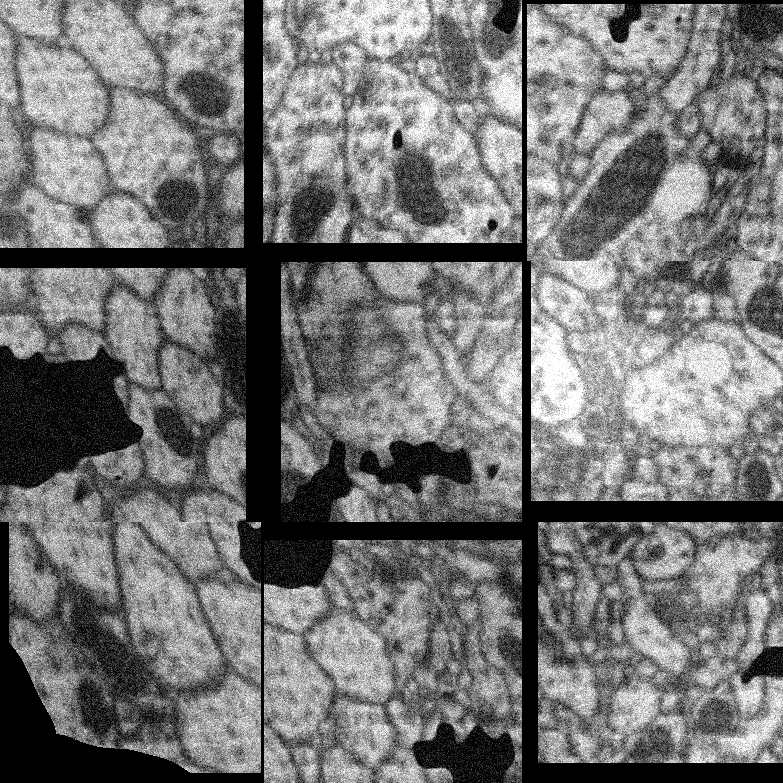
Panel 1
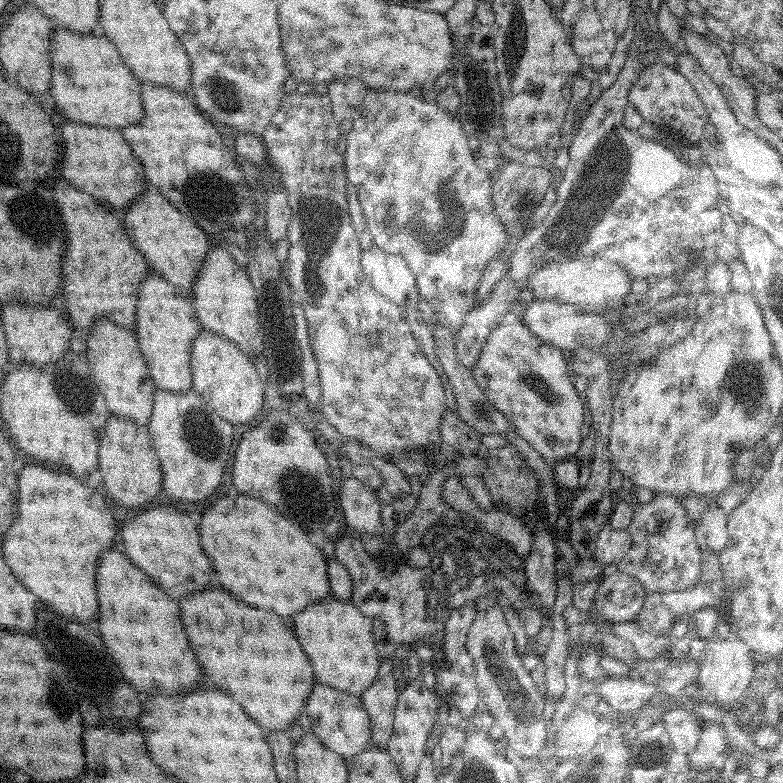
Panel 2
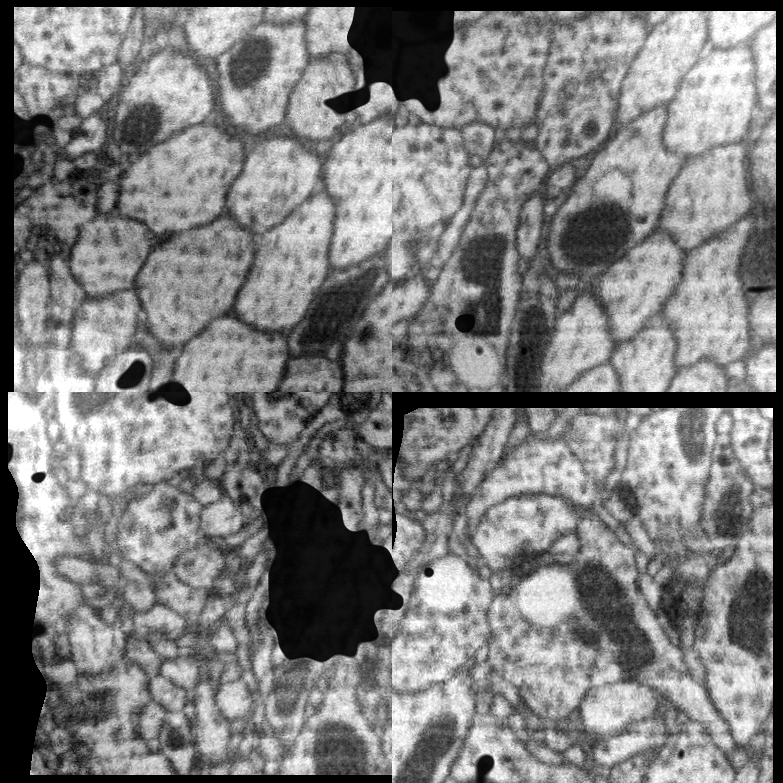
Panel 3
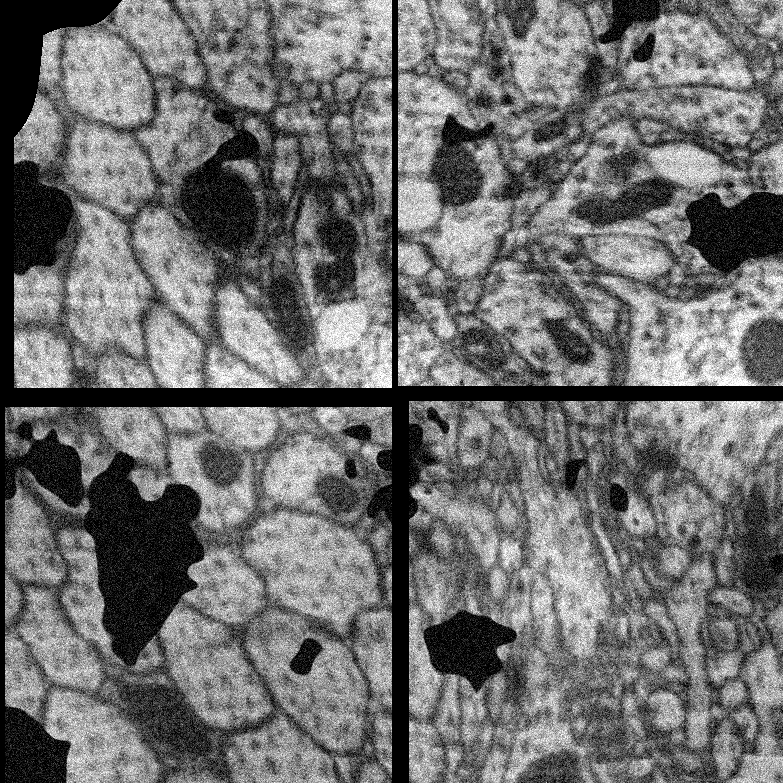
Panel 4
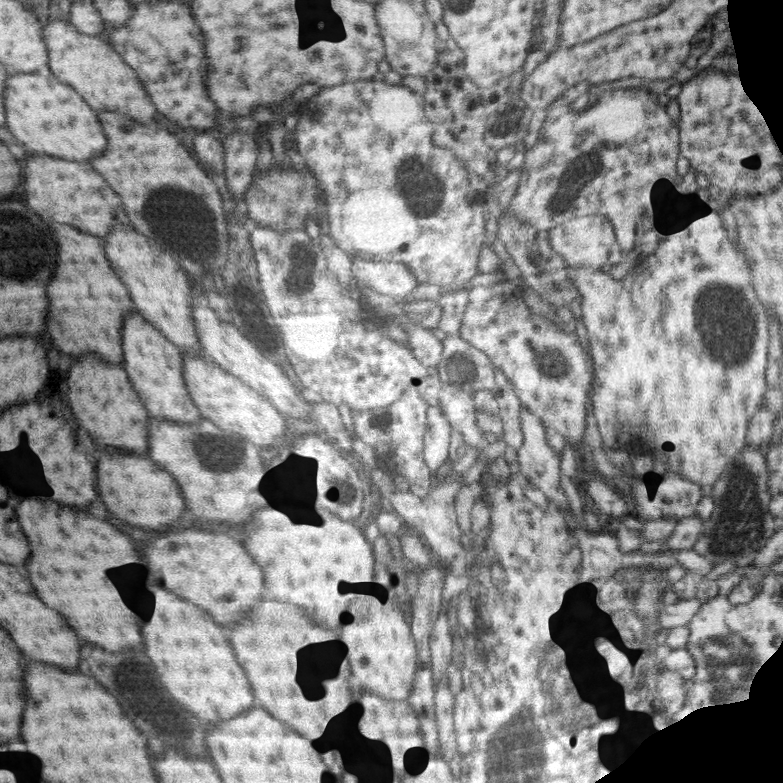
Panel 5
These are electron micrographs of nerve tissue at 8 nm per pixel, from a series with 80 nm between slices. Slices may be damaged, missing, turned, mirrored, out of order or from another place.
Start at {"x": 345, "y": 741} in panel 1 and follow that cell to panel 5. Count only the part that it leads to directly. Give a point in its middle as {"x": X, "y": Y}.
{"x": 391, "y": 732}

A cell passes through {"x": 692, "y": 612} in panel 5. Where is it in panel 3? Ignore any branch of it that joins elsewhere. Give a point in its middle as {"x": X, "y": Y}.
{"x": 186, "y": 674}

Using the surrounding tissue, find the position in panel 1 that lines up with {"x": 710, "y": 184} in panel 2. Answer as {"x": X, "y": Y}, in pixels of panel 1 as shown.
{"x": 731, "y": 215}

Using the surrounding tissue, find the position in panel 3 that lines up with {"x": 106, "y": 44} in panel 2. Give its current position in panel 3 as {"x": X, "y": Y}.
{"x": 706, "y": 57}

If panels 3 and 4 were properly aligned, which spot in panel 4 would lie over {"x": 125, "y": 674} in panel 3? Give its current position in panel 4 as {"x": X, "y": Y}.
{"x": 770, "y": 670}

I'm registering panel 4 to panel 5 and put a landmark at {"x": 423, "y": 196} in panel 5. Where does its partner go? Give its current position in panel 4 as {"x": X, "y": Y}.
{"x": 458, "y": 179}

